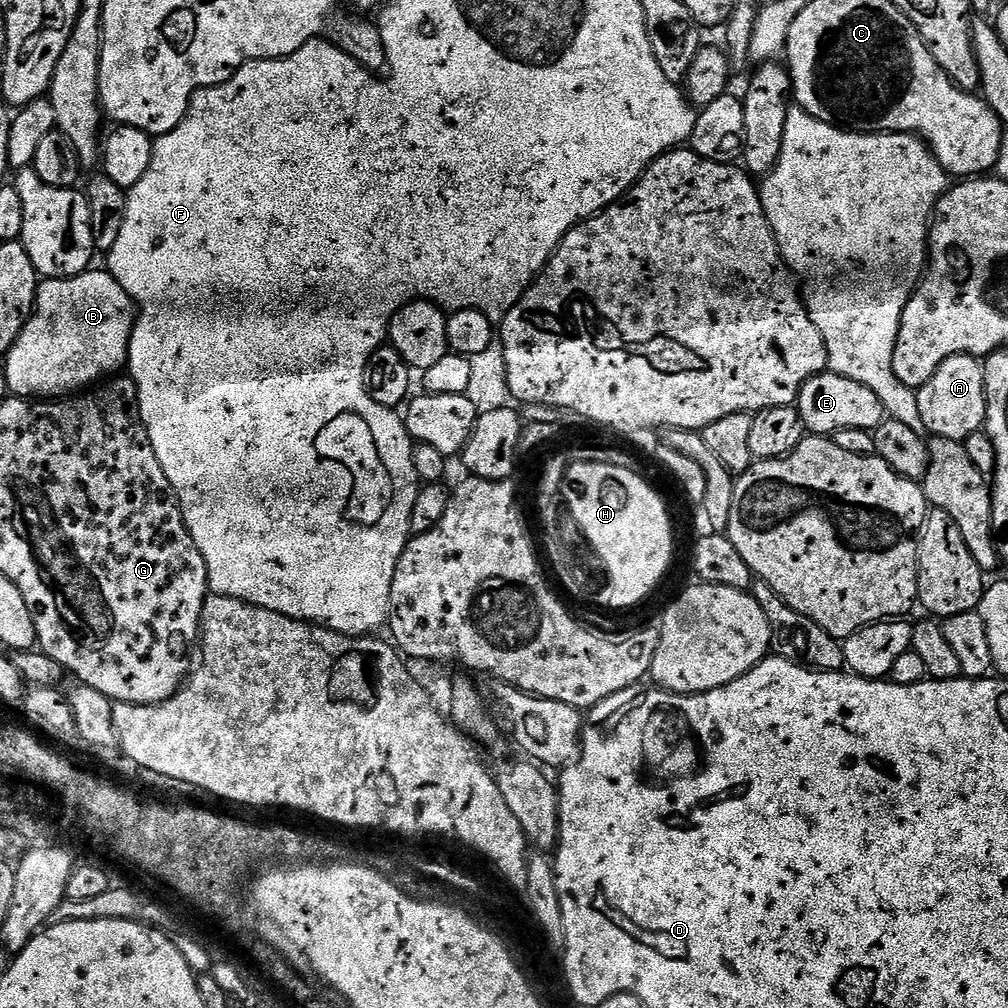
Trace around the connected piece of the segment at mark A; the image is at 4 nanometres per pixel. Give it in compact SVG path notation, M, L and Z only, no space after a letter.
M975 356L946 358L942 366L918 389L918 411L922 413L924 432L951 440L963 441L970 434L981 431L986 418L986 390L982 386L983 363Z

